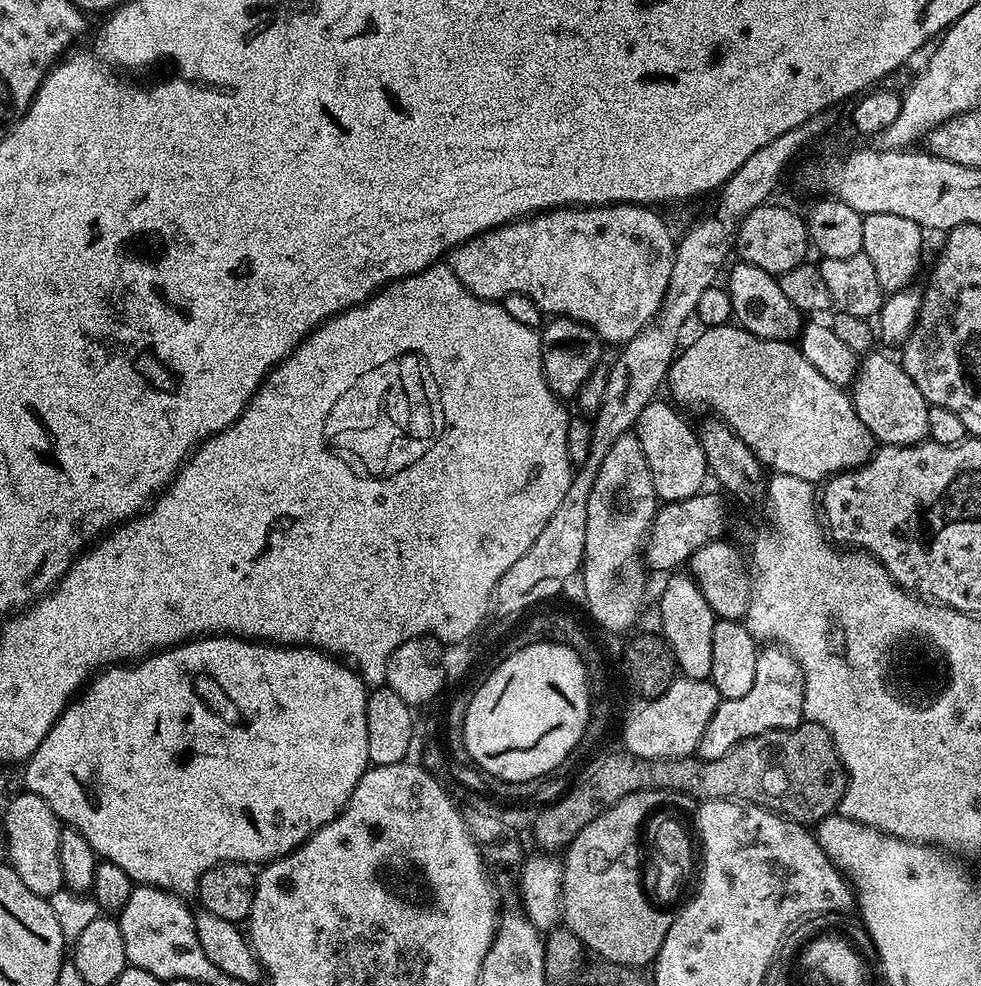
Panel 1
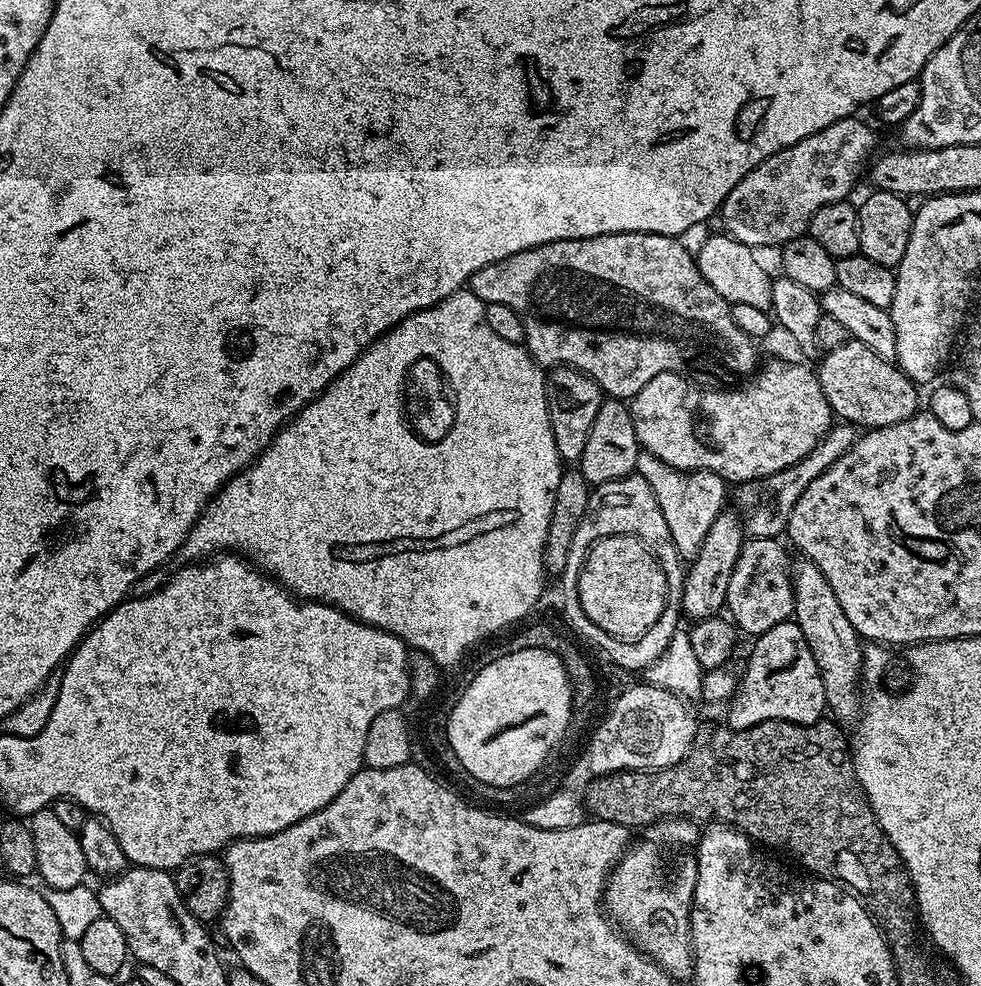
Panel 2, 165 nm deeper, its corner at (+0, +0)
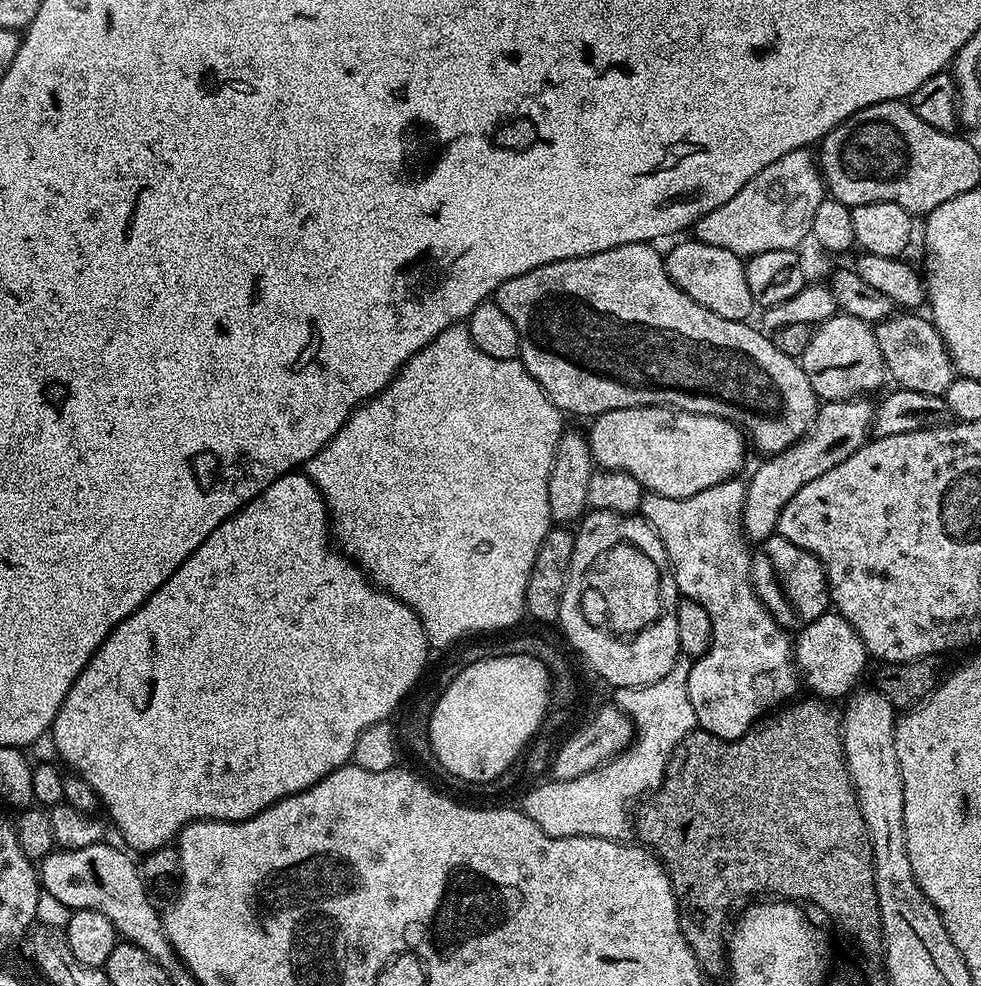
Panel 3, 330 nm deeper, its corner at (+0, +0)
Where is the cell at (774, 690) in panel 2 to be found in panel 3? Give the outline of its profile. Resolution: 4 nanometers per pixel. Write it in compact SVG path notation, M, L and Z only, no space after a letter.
M835 610L823 612L814 622L805 624L794 636L794 659L802 677L802 684L809 688L811 695L829 702L847 697L870 663L870 657L862 638L846 622L846 618Z

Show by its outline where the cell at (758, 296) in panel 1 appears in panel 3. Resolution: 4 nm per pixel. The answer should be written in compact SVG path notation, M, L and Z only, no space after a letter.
M689 238L666 252L664 265L672 281L694 298L698 306L706 306L706 310L714 310L714 314L722 314L722 318L742 321L747 321L754 311L750 286L746 286L745 261L738 254Z

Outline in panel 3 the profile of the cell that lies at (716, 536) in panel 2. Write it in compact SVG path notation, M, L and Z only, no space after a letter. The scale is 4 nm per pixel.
M868 398L849 400L830 400L821 403L816 409L816 420L812 423L807 437L791 444L786 450L773 452L756 468L752 477L747 477L744 489L744 529L749 541L759 542L776 532L776 523L790 498L806 486L806 482L814 482L814 478L822 478L826 470L834 470L838 462L846 462L850 454L867 444L872 431L873 401Z

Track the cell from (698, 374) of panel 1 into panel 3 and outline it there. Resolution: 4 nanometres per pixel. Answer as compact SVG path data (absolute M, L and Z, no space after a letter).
M647 404L641 408L623 408L622 410L610 410L603 412L601 416L595 417L591 421L592 429L587 429L588 445L592 451L592 459L601 469L610 472L625 472L627 476L633 476L639 482L640 487L648 492L657 492L666 498L690 498L690 494L698 494L715 484L721 484L724 480L731 480L737 475L736 472L744 464L744 444L746 448L746 438L741 429L717 416L707 416L706 414L694 414L684 412L680 408L670 408L662 404Z

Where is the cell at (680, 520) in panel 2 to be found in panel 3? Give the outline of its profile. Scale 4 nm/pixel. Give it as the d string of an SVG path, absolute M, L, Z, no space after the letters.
M733 478L698 494L690 494L690 498L666 498L657 492L648 492L642 498L639 510L639 515L648 521L658 538L662 538L681 597L698 602L698 606L710 614L714 638L710 642L710 650L692 660L688 689L697 725L723 740L742 738L742 734L752 729L757 720L791 701L797 695L796 684L798 688L793 637L769 614L752 588L752 552L742 527L745 487L743 479Z

